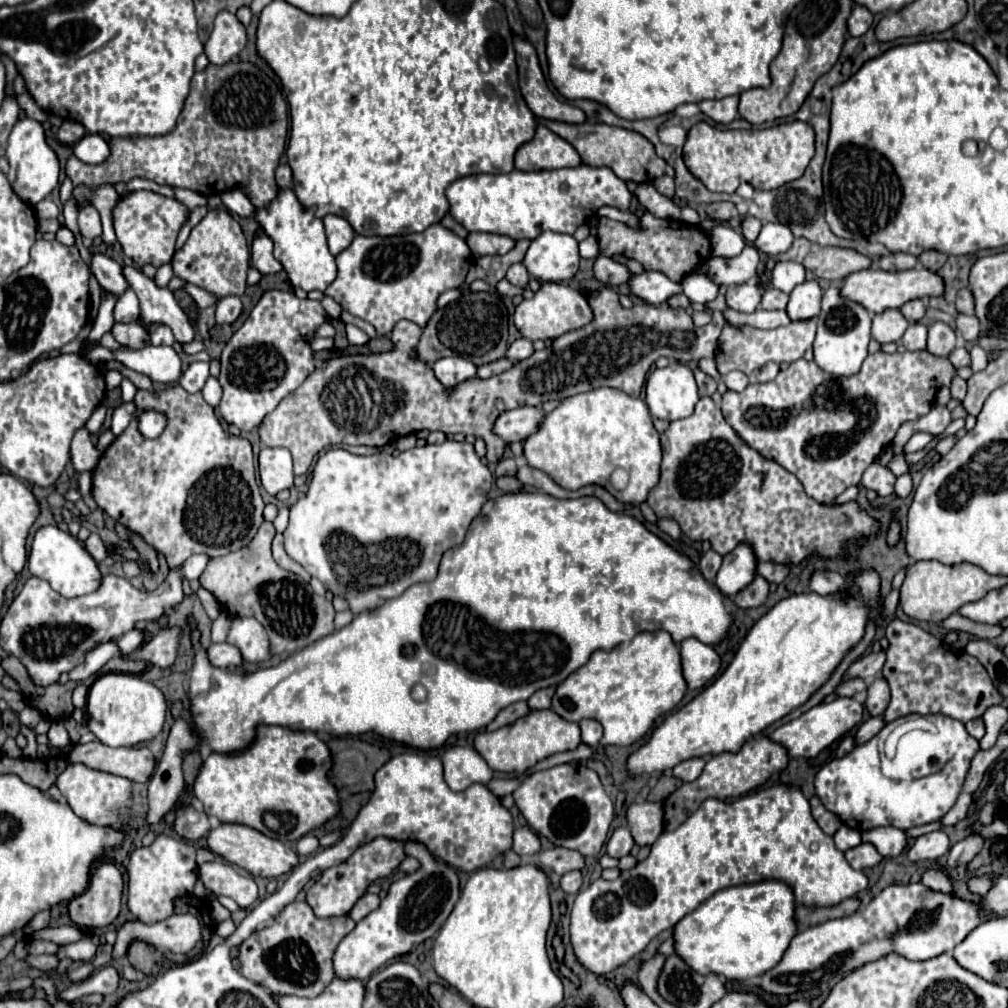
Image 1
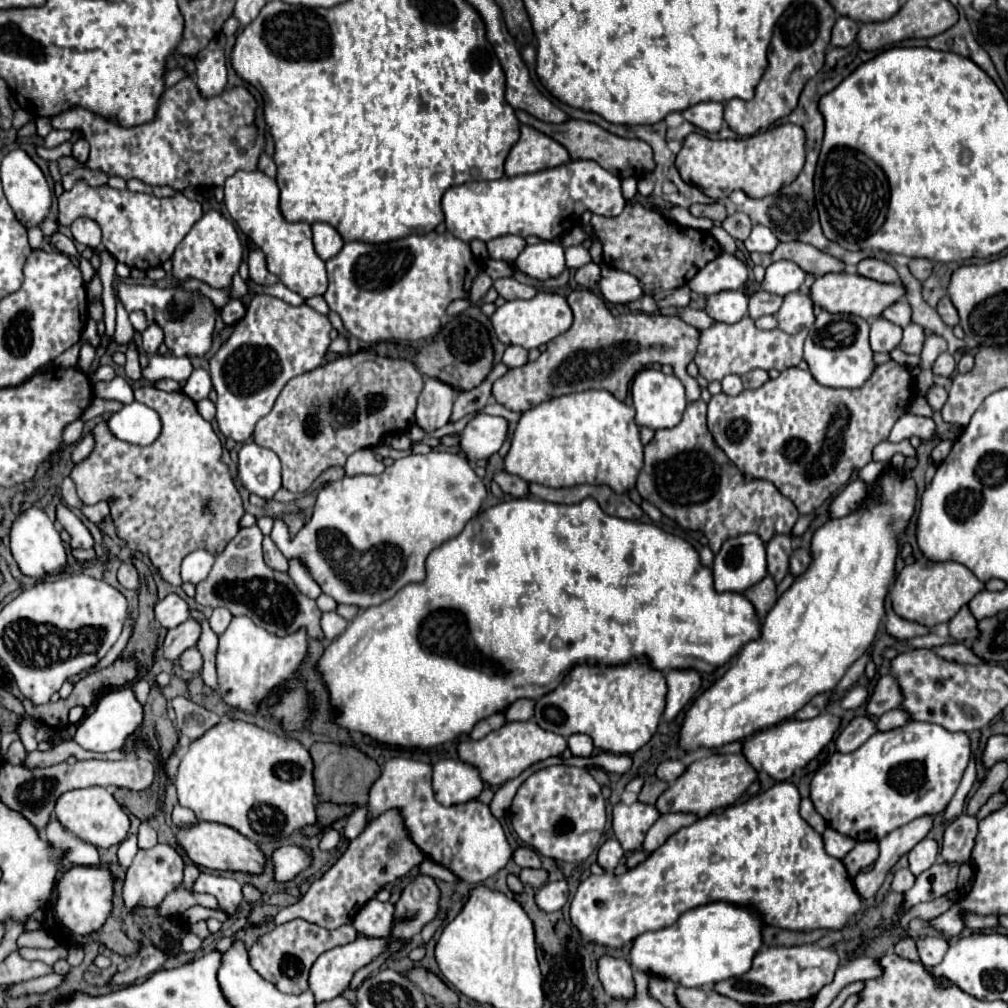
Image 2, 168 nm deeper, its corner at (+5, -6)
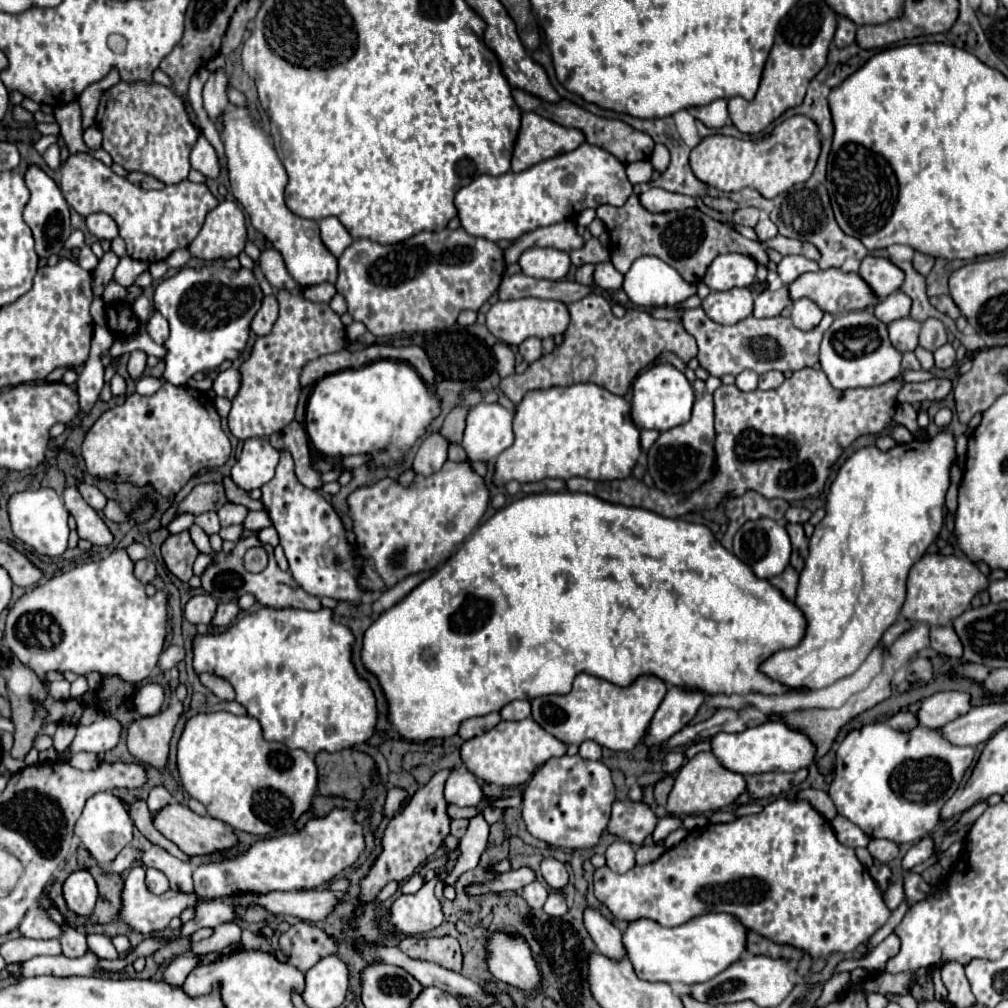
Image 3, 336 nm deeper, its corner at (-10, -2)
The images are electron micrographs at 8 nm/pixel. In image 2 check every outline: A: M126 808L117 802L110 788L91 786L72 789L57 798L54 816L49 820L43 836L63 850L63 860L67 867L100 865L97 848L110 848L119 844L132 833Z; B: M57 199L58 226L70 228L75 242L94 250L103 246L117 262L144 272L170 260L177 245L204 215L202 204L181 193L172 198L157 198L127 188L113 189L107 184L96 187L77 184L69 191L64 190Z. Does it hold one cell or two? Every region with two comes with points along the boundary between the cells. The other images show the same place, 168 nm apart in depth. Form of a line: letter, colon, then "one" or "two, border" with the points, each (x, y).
A: two, border (54, 816), (66, 829), (85, 841), (90, 842), (96, 848)
B: two, border (70, 227), (79, 216), (88, 216), (100, 228), (102, 245)

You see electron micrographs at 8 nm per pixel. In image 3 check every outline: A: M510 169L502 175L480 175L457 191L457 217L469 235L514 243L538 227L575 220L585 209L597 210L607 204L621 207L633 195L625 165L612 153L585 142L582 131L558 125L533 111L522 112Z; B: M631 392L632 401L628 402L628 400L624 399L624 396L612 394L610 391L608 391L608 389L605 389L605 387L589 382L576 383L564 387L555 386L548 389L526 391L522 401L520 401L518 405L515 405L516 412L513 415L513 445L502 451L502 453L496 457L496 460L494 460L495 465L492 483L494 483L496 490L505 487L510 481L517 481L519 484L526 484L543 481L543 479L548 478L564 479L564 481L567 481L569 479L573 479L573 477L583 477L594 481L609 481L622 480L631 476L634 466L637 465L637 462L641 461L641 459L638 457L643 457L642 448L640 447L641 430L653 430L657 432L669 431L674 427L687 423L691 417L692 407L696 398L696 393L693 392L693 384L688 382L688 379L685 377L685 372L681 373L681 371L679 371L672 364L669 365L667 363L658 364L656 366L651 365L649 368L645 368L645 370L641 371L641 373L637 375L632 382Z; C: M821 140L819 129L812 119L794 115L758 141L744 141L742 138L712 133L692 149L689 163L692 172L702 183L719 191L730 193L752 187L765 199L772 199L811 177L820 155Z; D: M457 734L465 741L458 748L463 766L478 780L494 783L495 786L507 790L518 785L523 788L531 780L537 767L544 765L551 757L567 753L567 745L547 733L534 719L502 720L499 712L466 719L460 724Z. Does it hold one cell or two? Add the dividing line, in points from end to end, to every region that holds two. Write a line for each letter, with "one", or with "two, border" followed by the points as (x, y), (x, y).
A: two, border (585, 142), (582, 142), (573, 150), (540, 160), (523, 170), (511, 171)
B: two, border (629, 402), (630, 418), (641, 429)
C: one
D: two, border (503, 720), (500, 720), (481, 734), (472, 736), (465, 742)

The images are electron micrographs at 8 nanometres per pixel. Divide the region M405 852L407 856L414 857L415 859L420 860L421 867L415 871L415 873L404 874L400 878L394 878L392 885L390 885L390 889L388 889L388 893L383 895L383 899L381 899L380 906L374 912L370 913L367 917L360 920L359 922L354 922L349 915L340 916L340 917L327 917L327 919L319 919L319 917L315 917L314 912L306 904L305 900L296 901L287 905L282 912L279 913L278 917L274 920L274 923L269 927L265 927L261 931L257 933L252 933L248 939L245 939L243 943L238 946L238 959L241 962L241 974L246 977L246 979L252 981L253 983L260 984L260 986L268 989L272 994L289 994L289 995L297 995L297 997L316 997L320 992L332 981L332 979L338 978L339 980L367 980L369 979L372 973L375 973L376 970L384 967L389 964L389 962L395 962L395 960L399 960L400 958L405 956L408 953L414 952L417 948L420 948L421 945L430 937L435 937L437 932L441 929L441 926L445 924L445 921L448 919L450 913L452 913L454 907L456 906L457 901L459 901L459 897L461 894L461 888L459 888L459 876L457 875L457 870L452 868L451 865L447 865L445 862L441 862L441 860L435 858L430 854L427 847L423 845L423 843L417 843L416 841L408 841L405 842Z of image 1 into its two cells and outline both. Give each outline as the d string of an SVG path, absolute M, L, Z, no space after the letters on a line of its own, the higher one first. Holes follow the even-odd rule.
M416 841L405 842L405 852L407 856L420 860L421 867L415 873L394 878L388 893L383 895L378 909L357 922L353 931L338 943L332 957L335 978L346 981L365 981L369 979L372 973L389 964L389 962L395 962L395 960L402 958L403 955L414 952L414 950L421 947L424 941L430 939L430 937L435 937L441 926L445 924L450 913L452 913L457 901L459 901L461 888L459 888L459 876L455 868L432 856L423 843L417 843Z
M294 900L279 913L272 925L252 933L238 946L241 974L272 994L316 997L335 979L332 964L334 950L356 924L349 915L319 919L305 900Z

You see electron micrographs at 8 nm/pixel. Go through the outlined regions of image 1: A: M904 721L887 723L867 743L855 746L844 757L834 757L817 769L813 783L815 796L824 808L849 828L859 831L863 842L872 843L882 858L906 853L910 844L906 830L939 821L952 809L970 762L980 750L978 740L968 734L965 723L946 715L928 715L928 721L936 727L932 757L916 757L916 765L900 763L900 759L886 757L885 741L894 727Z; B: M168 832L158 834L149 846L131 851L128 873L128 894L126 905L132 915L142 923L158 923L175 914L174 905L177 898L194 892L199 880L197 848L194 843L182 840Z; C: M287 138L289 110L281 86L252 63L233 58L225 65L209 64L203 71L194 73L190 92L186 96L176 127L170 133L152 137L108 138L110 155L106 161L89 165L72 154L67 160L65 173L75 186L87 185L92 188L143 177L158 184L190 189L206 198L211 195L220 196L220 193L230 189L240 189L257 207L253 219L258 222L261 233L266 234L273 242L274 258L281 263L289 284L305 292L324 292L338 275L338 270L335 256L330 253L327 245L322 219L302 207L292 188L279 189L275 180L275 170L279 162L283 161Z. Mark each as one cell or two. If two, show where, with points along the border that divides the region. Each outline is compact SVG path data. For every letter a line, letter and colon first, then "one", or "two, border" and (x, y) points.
A: two, border (905, 830), (896, 825), (889, 824), (871, 828), (860, 833)
B: one
C: two, border (279, 189), (263, 207), (257, 208)

